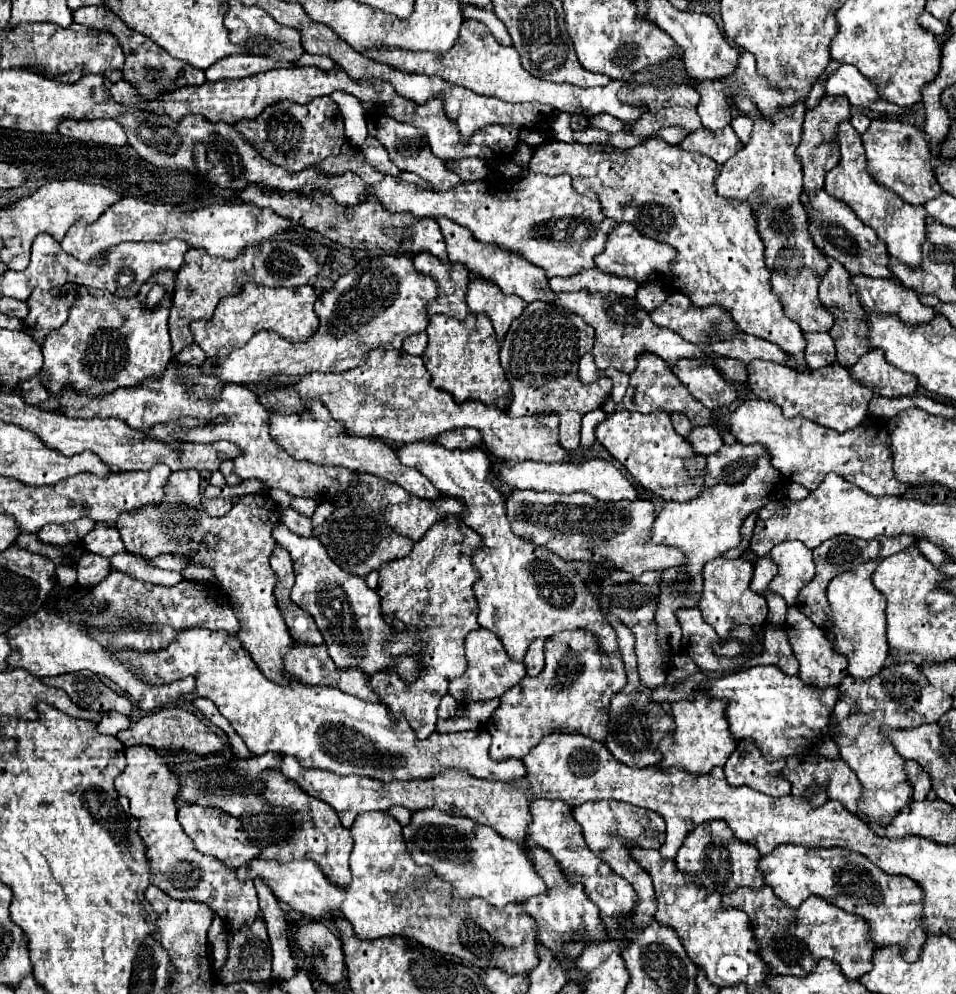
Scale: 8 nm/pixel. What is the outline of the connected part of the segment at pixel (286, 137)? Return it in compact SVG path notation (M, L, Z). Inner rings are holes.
M313 98L309 104L297 104L291 100L281 100L271 104L253 120L243 120L237 130L273 164L283 166L289 172L299 172L303 168L319 164L327 156L337 156L345 144L343 118L339 106L329 98Z

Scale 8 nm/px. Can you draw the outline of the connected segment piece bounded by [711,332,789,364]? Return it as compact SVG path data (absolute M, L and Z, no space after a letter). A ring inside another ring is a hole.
M739 332L735 338L723 340L723 342L711 342L711 350L717 356L729 356L729 358L739 358L743 362L751 360L771 360L775 364L787 364L787 352L783 352L777 344L755 338L749 334Z

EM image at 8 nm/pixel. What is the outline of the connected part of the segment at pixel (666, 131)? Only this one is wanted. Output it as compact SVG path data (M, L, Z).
M663 128L651 137L663 138L667 144L679 144L685 136L687 136L687 132L683 128Z

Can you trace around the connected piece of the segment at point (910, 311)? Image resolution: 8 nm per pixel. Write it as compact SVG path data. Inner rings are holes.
M853 276L857 294L865 312L895 314L907 326L921 326L931 322L935 310L919 302L917 294L905 290L903 284L893 280L873 280L863 276Z

